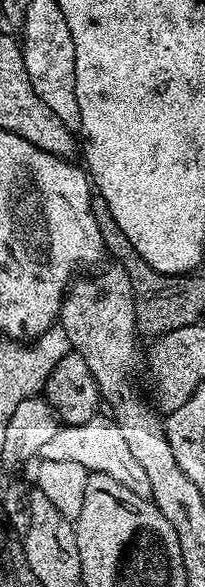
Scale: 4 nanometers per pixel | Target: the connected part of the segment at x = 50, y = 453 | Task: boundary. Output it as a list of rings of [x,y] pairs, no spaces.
[[[96,417],[81,425],[60,426],[59,432],[52,437],[49,445],[39,450],[39,455],[49,461],[77,461],[77,465],[85,465],[88,473],[105,473],[113,477],[113,481],[121,481],[125,489],[133,489],[133,493],[137,493],[142,499],[151,498],[149,477],[145,477],[145,469],[137,462],[137,457],[133,457],[121,429],[110,417]]]

